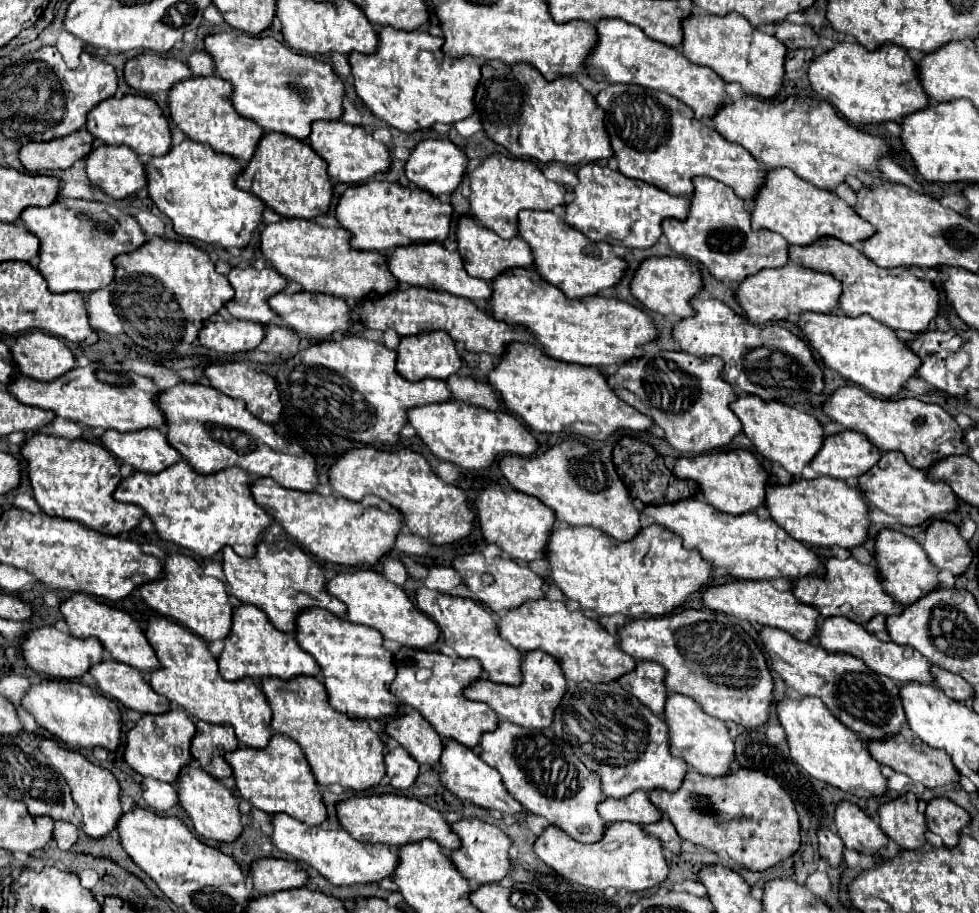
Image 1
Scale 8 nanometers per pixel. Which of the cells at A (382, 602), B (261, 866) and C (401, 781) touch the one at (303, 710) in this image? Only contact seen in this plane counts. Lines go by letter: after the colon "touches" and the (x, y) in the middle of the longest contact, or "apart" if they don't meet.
A: apart
B: apart
C: touches (384, 765)

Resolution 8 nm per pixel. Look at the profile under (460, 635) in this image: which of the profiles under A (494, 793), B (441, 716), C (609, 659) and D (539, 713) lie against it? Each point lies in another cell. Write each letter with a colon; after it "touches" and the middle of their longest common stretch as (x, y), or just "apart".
A: apart
B: touches (477, 662)
C: touches (504, 638)
D: touches (508, 683)

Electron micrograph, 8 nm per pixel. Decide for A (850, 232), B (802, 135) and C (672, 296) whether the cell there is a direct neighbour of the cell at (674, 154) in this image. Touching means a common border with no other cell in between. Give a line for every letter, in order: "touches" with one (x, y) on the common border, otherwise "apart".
A: touches (759, 185)
B: touches (741, 146)
C: apart

